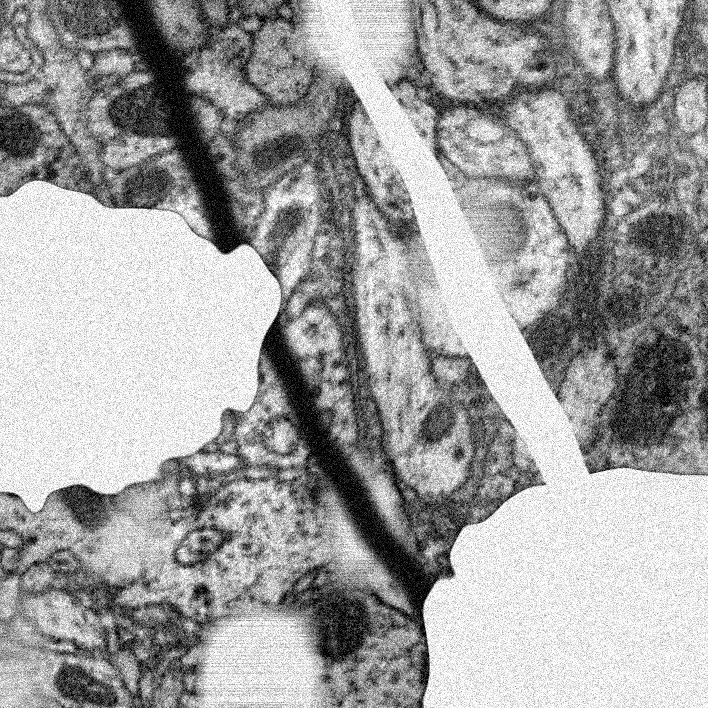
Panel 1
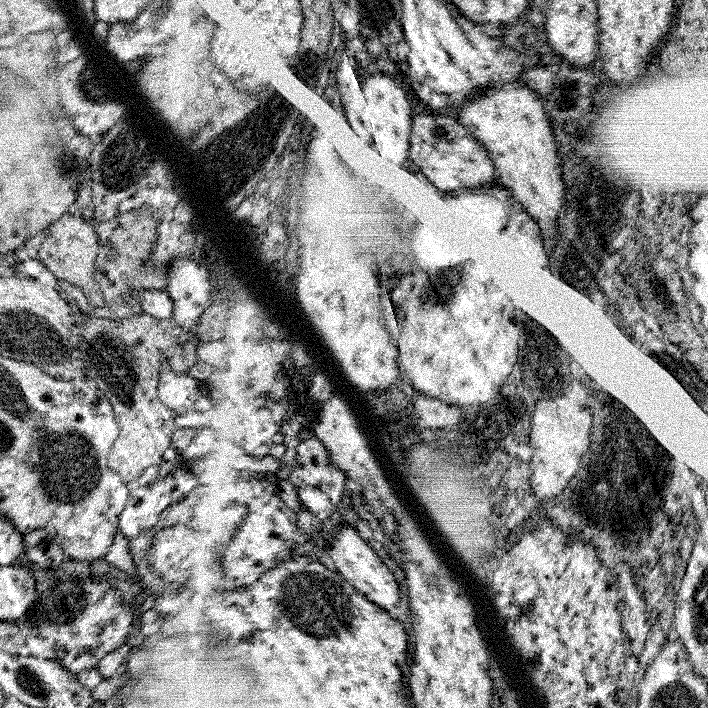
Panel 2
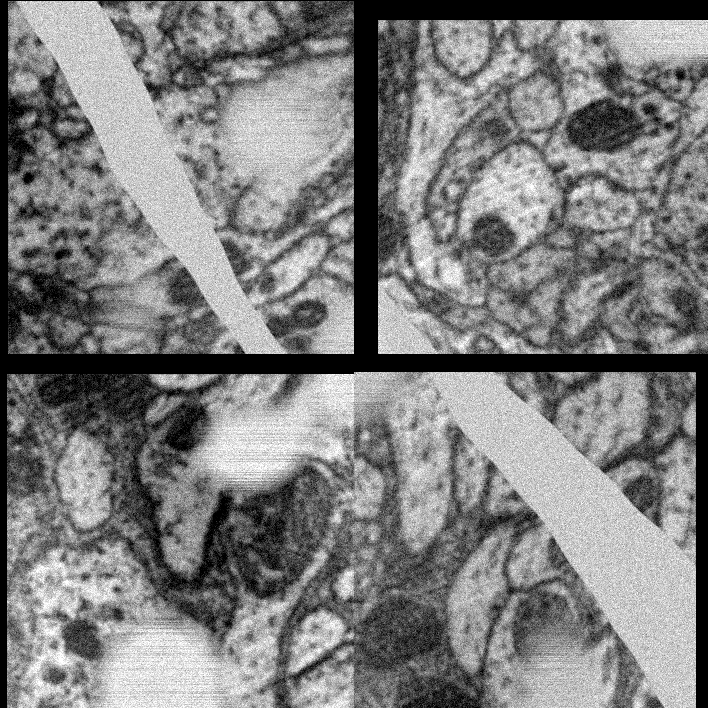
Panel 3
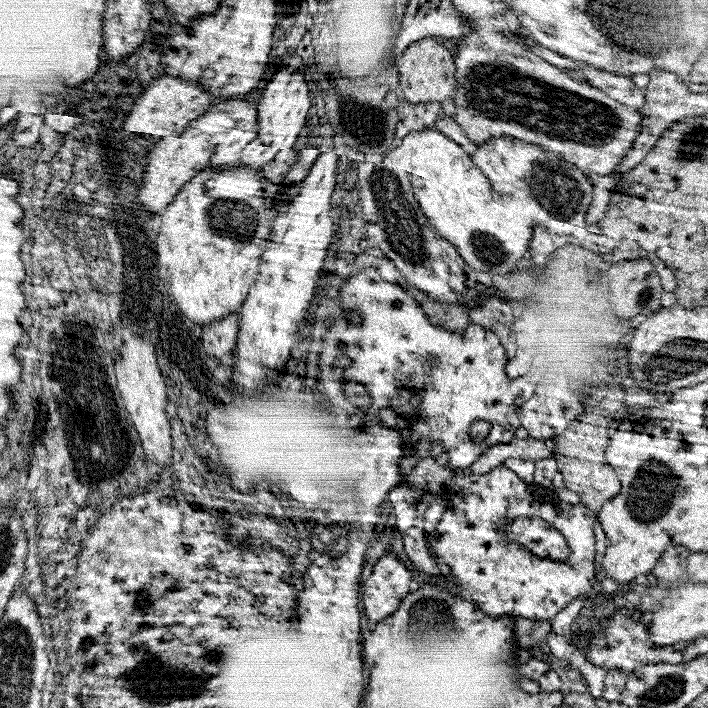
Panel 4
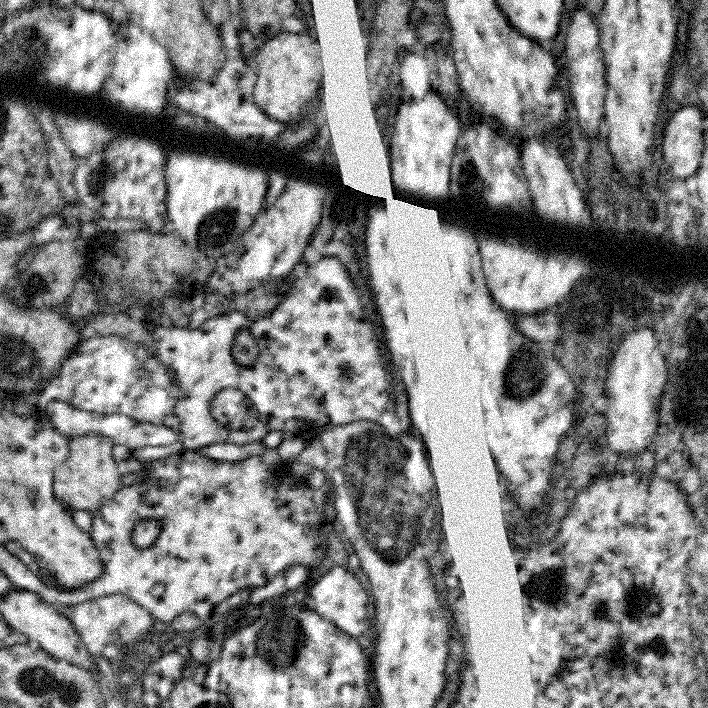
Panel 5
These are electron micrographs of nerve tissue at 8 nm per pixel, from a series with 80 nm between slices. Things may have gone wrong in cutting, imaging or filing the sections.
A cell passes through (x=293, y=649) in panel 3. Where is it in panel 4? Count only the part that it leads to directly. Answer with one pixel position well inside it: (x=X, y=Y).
(x=384, y=592)

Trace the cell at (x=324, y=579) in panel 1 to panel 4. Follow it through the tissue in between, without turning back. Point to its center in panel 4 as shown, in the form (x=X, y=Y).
(x=410, y=504)

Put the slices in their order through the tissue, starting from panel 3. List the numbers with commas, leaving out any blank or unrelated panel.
3, 5, 1, 4, 2

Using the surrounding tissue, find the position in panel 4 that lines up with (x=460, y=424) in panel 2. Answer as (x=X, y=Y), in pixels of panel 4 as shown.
(x=210, y=344)

